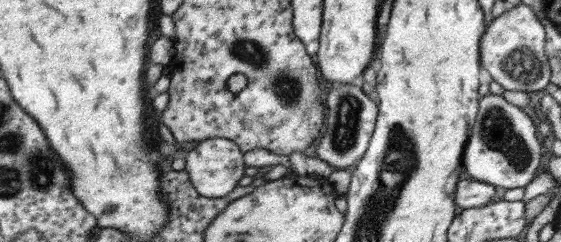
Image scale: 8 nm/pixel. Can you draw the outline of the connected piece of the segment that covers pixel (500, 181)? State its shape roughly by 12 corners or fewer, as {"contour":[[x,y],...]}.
{"contour":[[489,93],[462,153],[471,180],[501,191],[535,177],[534,117]]}

